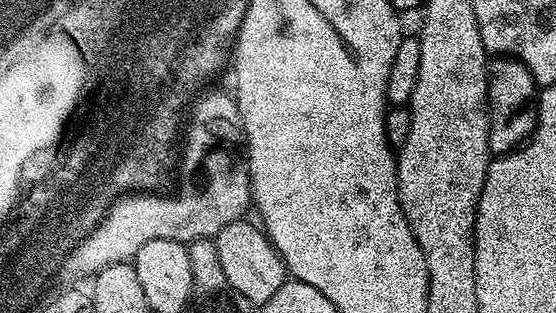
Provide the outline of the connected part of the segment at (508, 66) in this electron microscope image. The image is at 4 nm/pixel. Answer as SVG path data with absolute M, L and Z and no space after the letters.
M495 58L487 70L487 110L489 113L489 146L492 153L513 152L535 129L537 85L530 70L519 60Z

